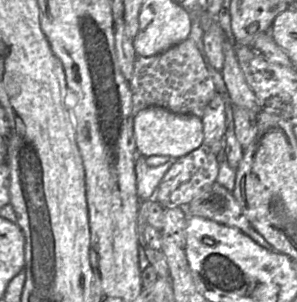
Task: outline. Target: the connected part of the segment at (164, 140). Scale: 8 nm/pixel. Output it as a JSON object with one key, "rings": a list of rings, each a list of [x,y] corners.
{"rings":[[[158,106],[147,107],[134,116],[134,136],[138,153],[146,158],[160,155],[179,159],[204,143],[203,124],[200,118],[176,114]]]}

